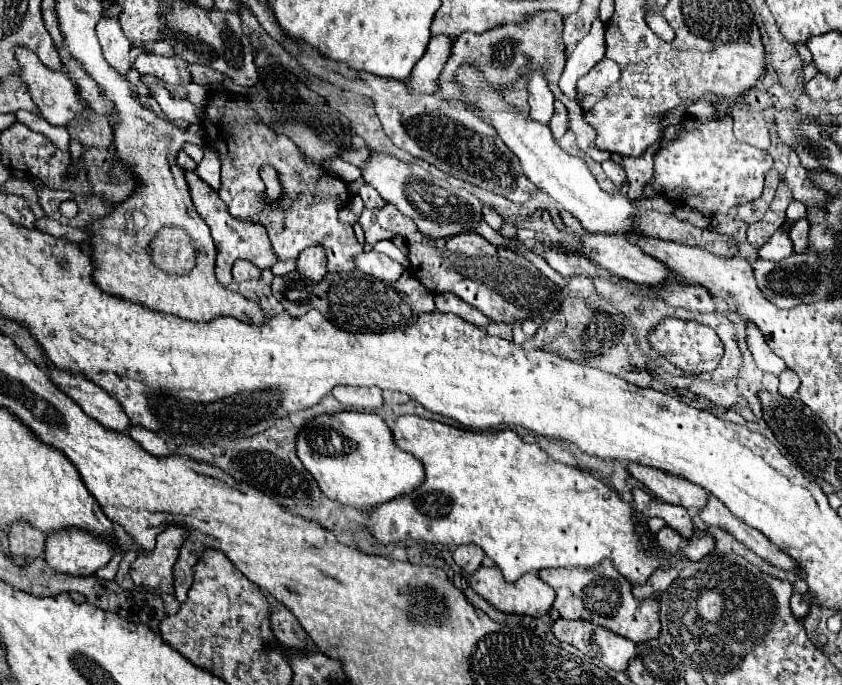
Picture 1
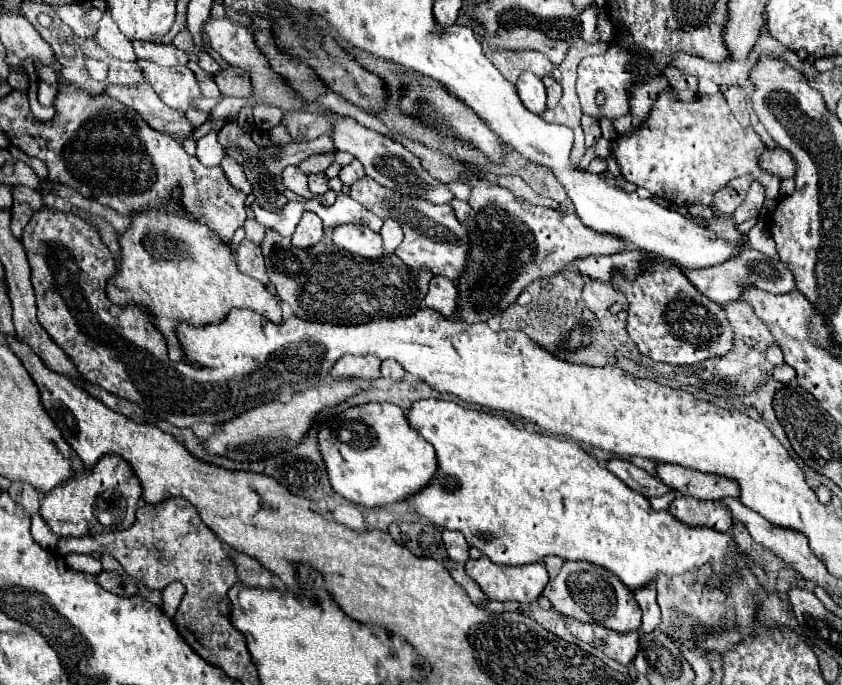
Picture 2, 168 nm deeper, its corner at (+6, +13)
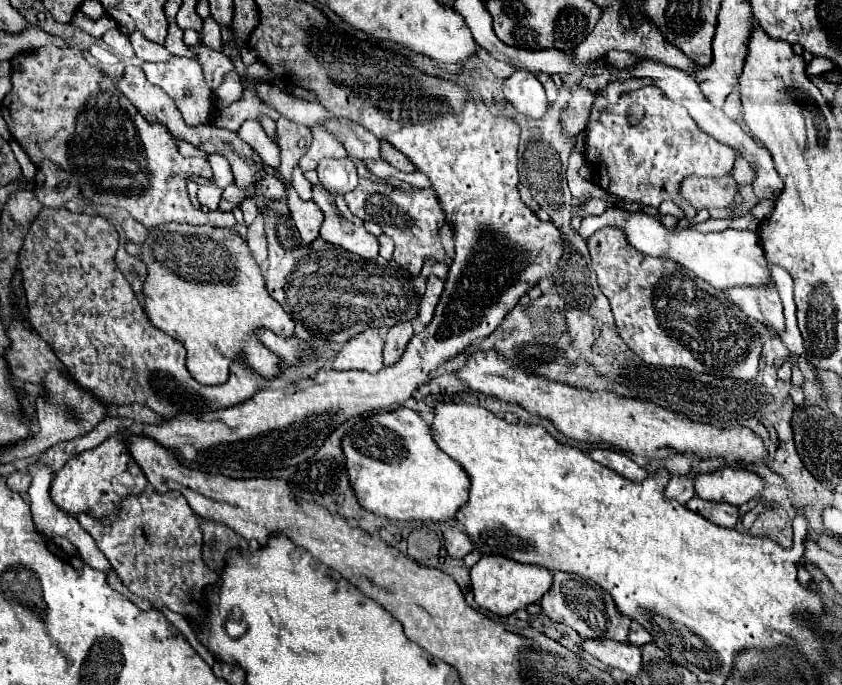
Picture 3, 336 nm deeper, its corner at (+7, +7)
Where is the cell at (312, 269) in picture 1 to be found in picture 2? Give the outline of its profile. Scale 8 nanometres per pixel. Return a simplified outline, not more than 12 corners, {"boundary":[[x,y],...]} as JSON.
{"boundary":[[305,211],[293,245],[309,249],[323,237],[321,219]]}

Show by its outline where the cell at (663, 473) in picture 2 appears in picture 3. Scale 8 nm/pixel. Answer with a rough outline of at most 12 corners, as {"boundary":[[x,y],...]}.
{"boundary":[[730,467],[696,473],[696,497],[744,505],[760,497],[760,475]]}

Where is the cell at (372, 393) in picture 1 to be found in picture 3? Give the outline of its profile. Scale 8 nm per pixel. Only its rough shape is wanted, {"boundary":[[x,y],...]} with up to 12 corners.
{"boundary":[[366,329],[340,347],[332,369],[382,369],[384,339]]}

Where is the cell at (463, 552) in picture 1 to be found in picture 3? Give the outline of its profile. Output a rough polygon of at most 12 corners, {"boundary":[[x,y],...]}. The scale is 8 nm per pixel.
{"boundary":[[456,525],[444,531],[444,545],[452,559],[472,551],[468,535]]}

